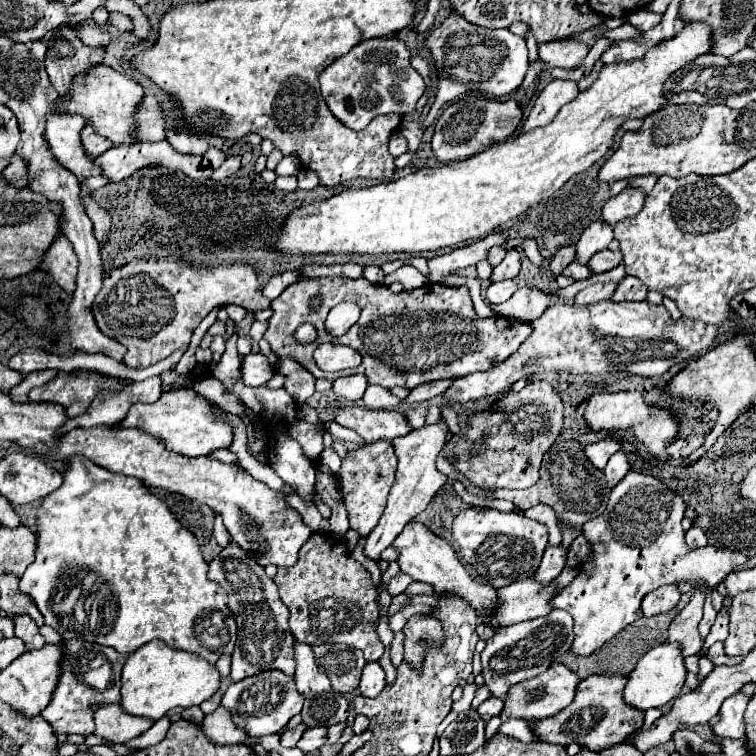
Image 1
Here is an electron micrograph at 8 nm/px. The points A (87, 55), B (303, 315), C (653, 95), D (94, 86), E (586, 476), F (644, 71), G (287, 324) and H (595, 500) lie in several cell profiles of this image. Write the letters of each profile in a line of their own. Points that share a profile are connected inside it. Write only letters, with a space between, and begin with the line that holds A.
A
B G
C F
D
E H

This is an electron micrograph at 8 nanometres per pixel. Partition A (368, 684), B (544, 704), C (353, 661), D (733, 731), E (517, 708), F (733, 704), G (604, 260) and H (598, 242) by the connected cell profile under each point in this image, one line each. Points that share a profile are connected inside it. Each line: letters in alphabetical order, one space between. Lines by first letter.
A
B E
C
D F
G
H

